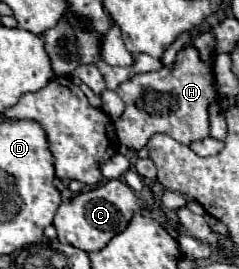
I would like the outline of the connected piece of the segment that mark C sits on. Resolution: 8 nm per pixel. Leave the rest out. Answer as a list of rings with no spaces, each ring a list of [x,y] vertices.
[[[109,180],[107,184],[101,184],[87,192],[79,192],[71,200],[63,202],[55,212],[53,226],[61,242],[85,252],[95,252],[105,248],[113,236],[123,232],[137,210],[151,212],[151,208],[141,198],[137,198],[135,192],[123,180]]]

